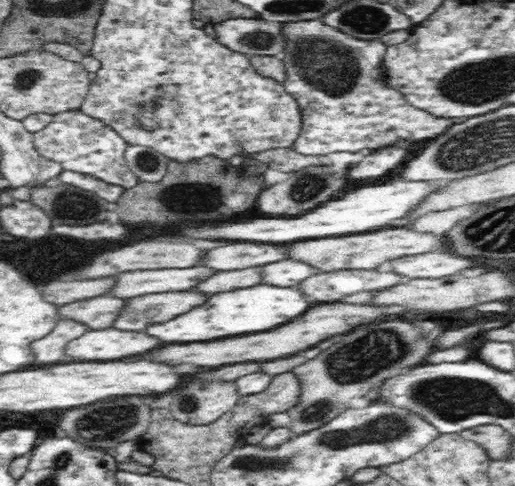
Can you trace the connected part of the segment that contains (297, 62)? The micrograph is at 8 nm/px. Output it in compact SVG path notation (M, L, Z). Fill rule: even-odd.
M302 19L302 20L292 20L292 21L282 21L278 22L280 24L280 37L282 41L282 51L285 53L284 58L281 60L284 64L284 81L282 81L286 93L296 100L297 107L300 107L300 117L302 122L302 127L300 135L292 141L290 149L294 150L296 153L305 156L325 156L327 153L334 153L334 151L350 151L350 153L355 153L358 149L378 149L378 147L386 147L386 145L392 145L396 143L398 139L408 139L408 141L418 141L418 139L432 139L436 135L440 135L440 131L446 131L448 123L461 122L461 119L456 119L456 121L444 121L444 119L438 119L428 115L427 111L417 110L412 107L408 100L396 88L390 86L386 79L379 74L379 68L382 66L384 54L386 51L386 46L379 41L366 41L363 39L354 39L348 34L342 33L329 25L322 22L321 19Z

